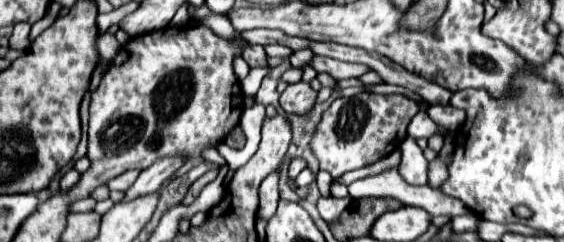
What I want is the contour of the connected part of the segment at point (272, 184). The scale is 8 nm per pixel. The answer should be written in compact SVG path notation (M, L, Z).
M282 164L262 180L262 186L260 186L260 208L258 208L258 216L260 218L270 218L276 212L276 206L278 206L278 200L280 200L280 192L278 192L280 170L282 170Z

